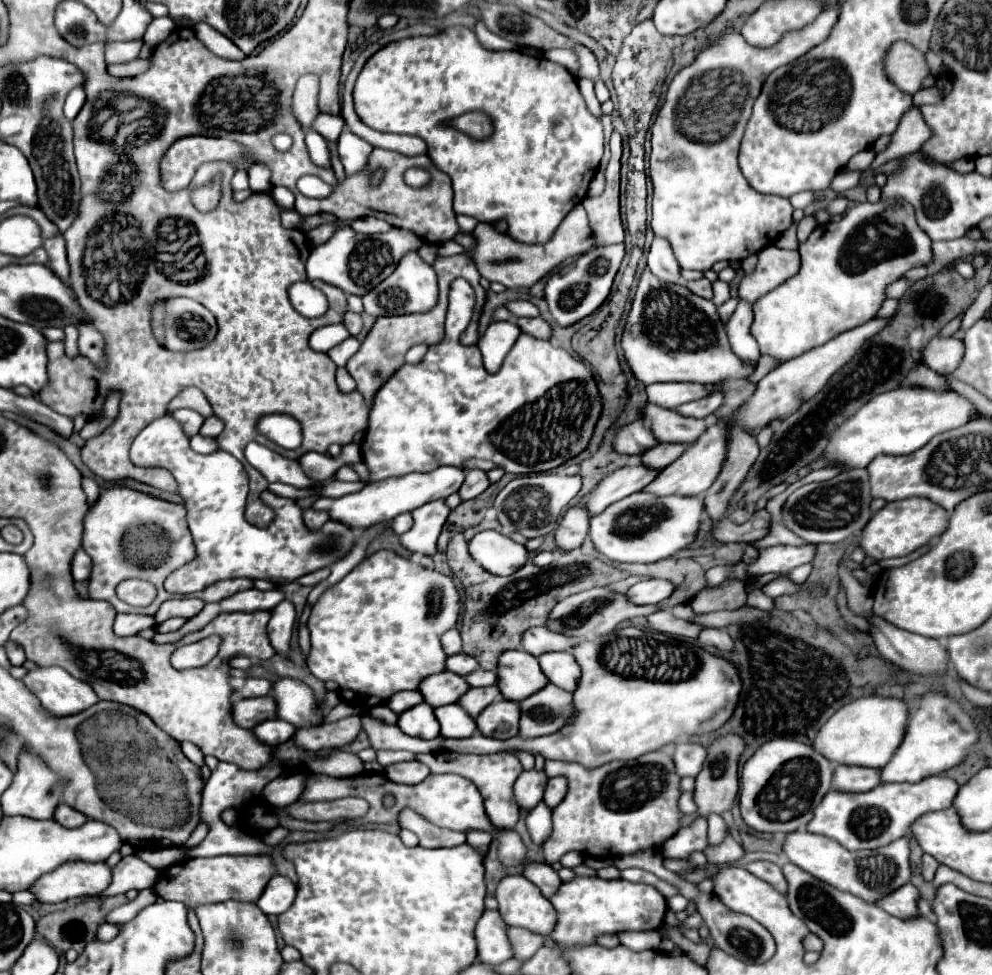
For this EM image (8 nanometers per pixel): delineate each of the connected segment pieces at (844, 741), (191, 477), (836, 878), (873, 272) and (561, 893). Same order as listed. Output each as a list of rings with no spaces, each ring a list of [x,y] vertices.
[[[862,696],[842,706],[816,734],[814,750],[834,764],[882,768],[896,752],[904,736],[908,708],[902,700],[882,696]]]
[[[170,414],[154,420],[138,434],[132,444],[130,458],[136,466],[160,466],[170,470],[178,482],[178,494],[188,510],[188,528],[194,536],[198,556],[166,578],[166,592],[172,590],[172,594],[192,594],[218,580],[238,578],[242,574],[262,574],[248,578],[262,578],[276,586],[284,586],[304,574],[332,566],[356,544],[356,534],[348,524],[328,520],[322,528],[310,530],[302,520],[302,508],[296,504],[296,500],[276,496],[270,490],[262,492],[262,500],[274,510],[272,524],[258,528],[246,522],[244,512],[249,478],[244,466],[222,450],[206,456],[194,454],[188,438],[182,434],[180,424]]]
[[[792,832],[786,836],[782,850],[792,864],[800,866],[802,870],[816,876],[818,880],[842,892],[858,896],[868,904],[876,904],[880,898],[888,896],[890,892],[910,882],[910,864],[908,864],[908,854],[910,854],[908,840],[910,838],[912,836],[908,834],[900,840],[894,840],[894,844],[888,844],[886,848],[878,848],[878,850],[850,852],[842,848],[836,840],[830,840],[826,836],[818,836],[810,832]]]
[[[878,200],[876,204],[864,202],[850,208],[840,222],[818,224],[816,230],[800,244],[800,270],[796,276],[788,278],[784,284],[762,296],[754,304],[754,324],[752,334],[760,344],[762,354],[770,354],[778,360],[790,360],[800,356],[808,348],[816,348],[832,340],[834,336],[870,320],[884,302],[884,288],[894,280],[902,278],[904,272],[916,266],[926,266],[932,262],[932,242],[918,228],[914,218],[914,208],[904,200]]]
[[[578,876],[566,882],[550,900],[558,912],[558,922],[550,934],[562,946],[594,944],[598,934],[618,934],[624,930],[656,930],[666,912],[664,896],[646,884],[628,880],[602,880],[598,876]]]

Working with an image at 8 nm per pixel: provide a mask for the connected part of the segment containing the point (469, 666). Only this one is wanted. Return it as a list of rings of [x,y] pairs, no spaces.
[[[454,654],[454,656],[448,656],[448,658],[446,658],[446,670],[454,672],[454,674],[466,676],[468,672],[472,672],[472,670],[476,670],[476,668],[478,668],[478,662],[476,662],[472,656]]]

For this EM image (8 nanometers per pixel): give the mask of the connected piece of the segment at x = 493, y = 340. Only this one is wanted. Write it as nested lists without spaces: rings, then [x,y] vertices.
[[[492,322],[490,324],[477,343],[484,356],[484,368],[488,372],[496,372],[500,368],[504,356],[510,352],[520,332],[522,330],[514,322]]]

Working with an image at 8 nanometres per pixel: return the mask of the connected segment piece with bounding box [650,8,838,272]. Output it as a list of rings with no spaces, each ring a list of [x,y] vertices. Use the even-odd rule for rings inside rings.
[[[824,10],[814,22],[798,32],[788,32],[782,40],[770,48],[752,48],[746,44],[742,34],[724,34],[712,48],[698,54],[694,64],[680,70],[666,92],[666,102],[658,112],[652,126],[652,154],[650,154],[650,178],[654,184],[652,198],[652,230],[670,242],[674,256],[684,270],[710,270],[712,264],[720,260],[738,260],[758,254],[764,246],[774,244],[776,238],[792,226],[792,204],[788,198],[770,196],[756,192],[740,172],[738,148],[744,136],[744,128],[752,114],[752,104],[760,94],[764,76],[776,68],[794,62],[804,56],[814,46],[822,44],[830,36],[834,24],[838,22],[838,10]]]

